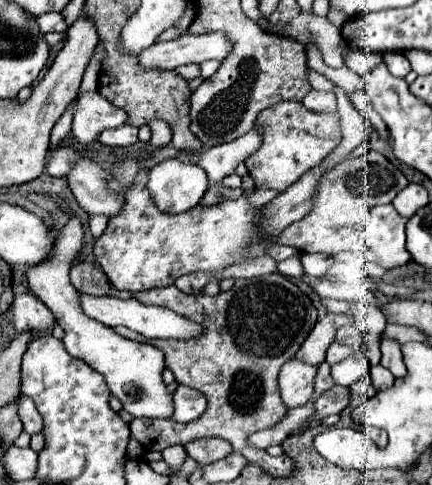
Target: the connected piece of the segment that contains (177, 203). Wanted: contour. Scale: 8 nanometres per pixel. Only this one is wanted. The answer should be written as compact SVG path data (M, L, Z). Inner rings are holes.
M174 157L150 169L148 189L160 211L182 213L200 203L208 189L208 179L198 165Z

